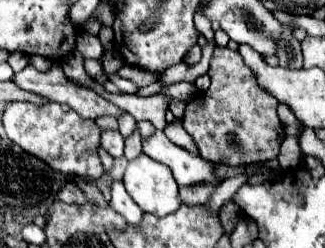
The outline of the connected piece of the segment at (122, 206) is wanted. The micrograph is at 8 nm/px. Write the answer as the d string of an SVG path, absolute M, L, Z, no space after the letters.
M113 179L111 181L111 201L109 201L109 207L113 211L117 211L119 215L123 215L131 225L137 225L143 217L143 211L131 201L131 197L127 195L123 183L119 179Z

